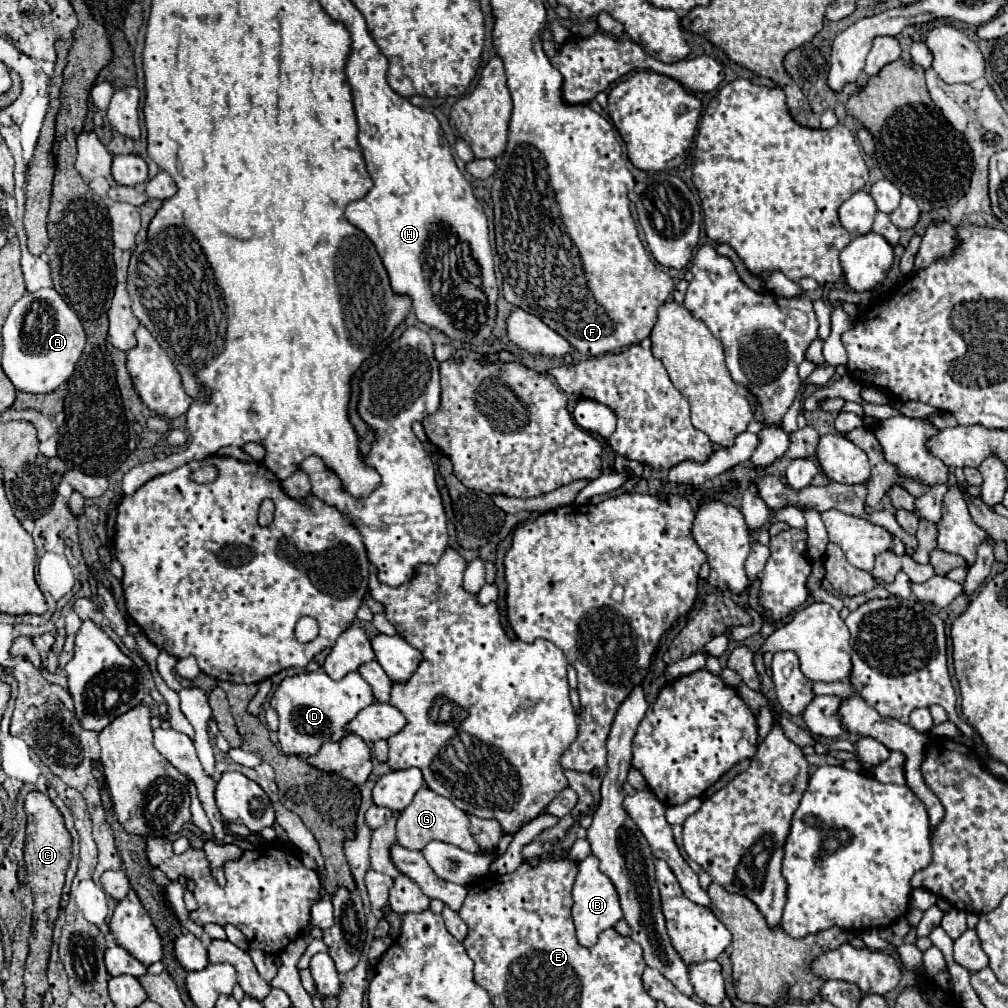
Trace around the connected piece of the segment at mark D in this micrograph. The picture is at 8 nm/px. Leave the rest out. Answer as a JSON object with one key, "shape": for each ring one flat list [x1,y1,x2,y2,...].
{"shape":[[324,670,286,676,270,700,280,720,278,742,282,752,300,756,316,754,324,742,346,736,344,726,372,702,372,688,368,688,368,682,358,672,350,672,342,680,332,680]]}

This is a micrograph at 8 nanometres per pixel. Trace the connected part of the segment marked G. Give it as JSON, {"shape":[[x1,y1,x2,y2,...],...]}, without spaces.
{"shape":[[422,786,416,792,414,800,410,802,410,806,400,814,400,818,396,822,396,838,400,840,400,846,404,846,408,850,422,850,428,842,440,840,440,842,458,846,458,848,462,848,466,852,480,854,480,848,478,848,476,840,470,834,468,814,462,812,460,808,456,808,448,798,432,792,426,786]]}

